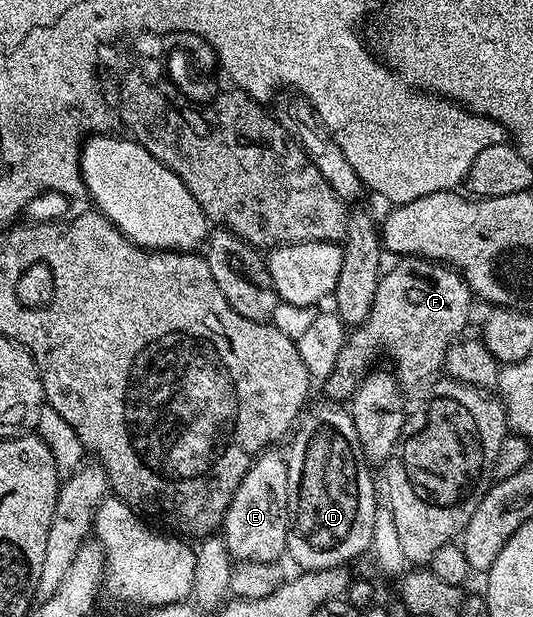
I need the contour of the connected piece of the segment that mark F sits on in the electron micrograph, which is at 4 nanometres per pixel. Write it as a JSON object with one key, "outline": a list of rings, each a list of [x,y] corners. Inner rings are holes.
{"outline":[[[403,256],[399,261],[402,262],[399,263],[398,269],[387,268],[378,278],[376,299],[368,319],[364,319],[364,323],[357,326],[345,338],[343,349],[336,359],[334,373],[325,378],[324,385],[334,397],[343,397],[343,399],[353,397],[354,392],[358,390],[358,382],[371,372],[373,365],[370,364],[381,353],[387,353],[394,360],[392,369],[399,382],[415,381],[418,387],[425,386],[435,376],[433,373],[437,369],[439,372],[445,366],[446,352],[463,336],[462,328],[466,329],[469,326],[468,309],[472,294],[468,283],[458,274],[457,269],[451,269],[440,261],[427,261],[424,257]]]}

